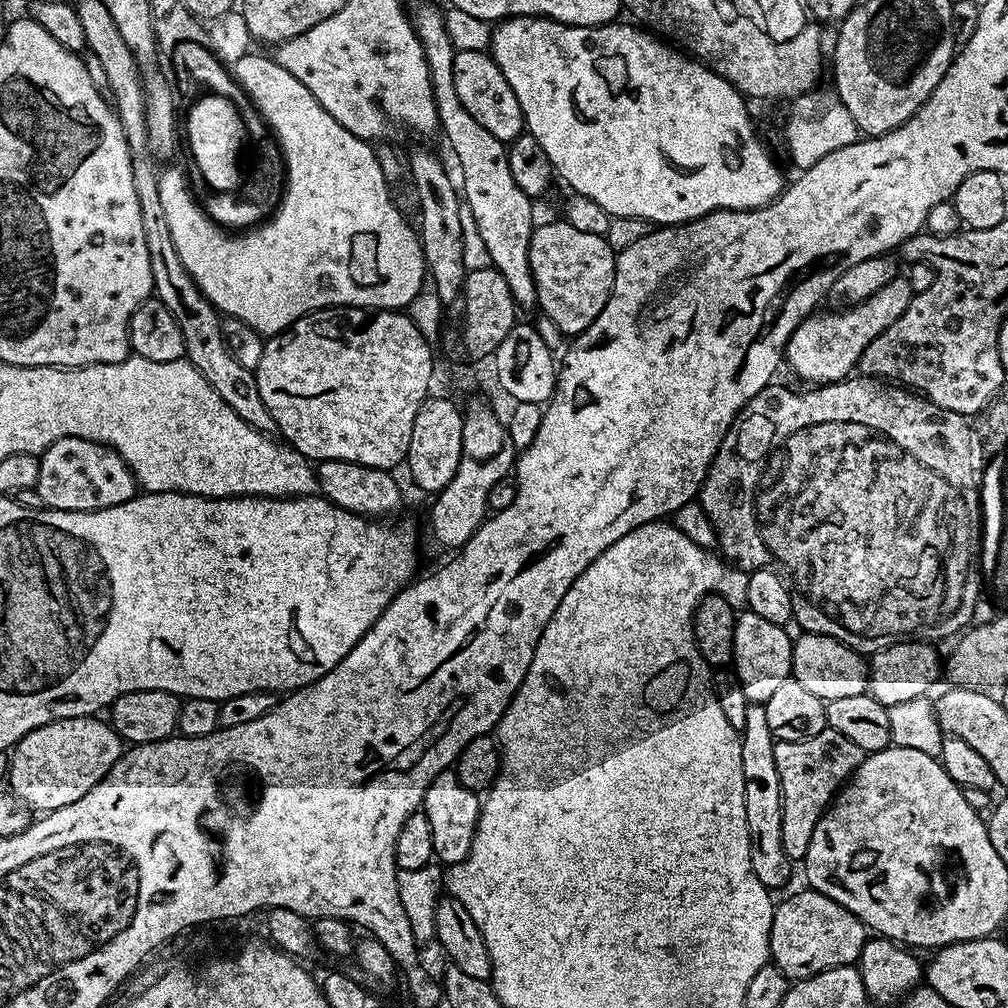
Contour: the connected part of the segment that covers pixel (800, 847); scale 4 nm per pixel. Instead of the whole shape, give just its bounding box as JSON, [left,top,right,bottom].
[774,728,866,861]

